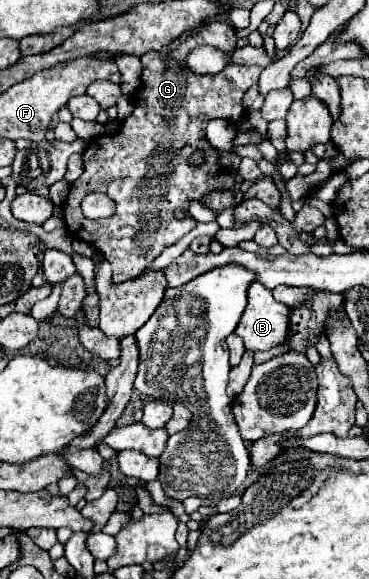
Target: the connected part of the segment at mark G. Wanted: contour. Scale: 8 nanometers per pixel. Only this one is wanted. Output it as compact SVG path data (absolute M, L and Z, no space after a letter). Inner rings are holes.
M216 20L204 24L198 34L184 34L184 38L172 42L170 48L148 52L142 58L142 86L132 96L132 114L122 122L118 134L104 134L88 144L84 154L84 172L70 184L68 198L62 206L70 234L98 248L112 264L112 284L122 284L142 276L164 248L196 226L192 216L184 220L174 218L174 210L178 206L188 208L190 202L202 202L206 194L224 190L222 186L208 186L206 182L212 174L220 174L222 166L206 140L204 128L212 118L236 124L244 114L242 96L258 82L262 70L256 66L228 64L218 74L196 76L186 68L184 58L198 44L210 44L232 54L236 48L234 28ZM196 150L206 152L206 164L200 168L192 168L188 164L190 154ZM90 192L108 194L116 202L114 216L106 220L84 218L80 202Z

